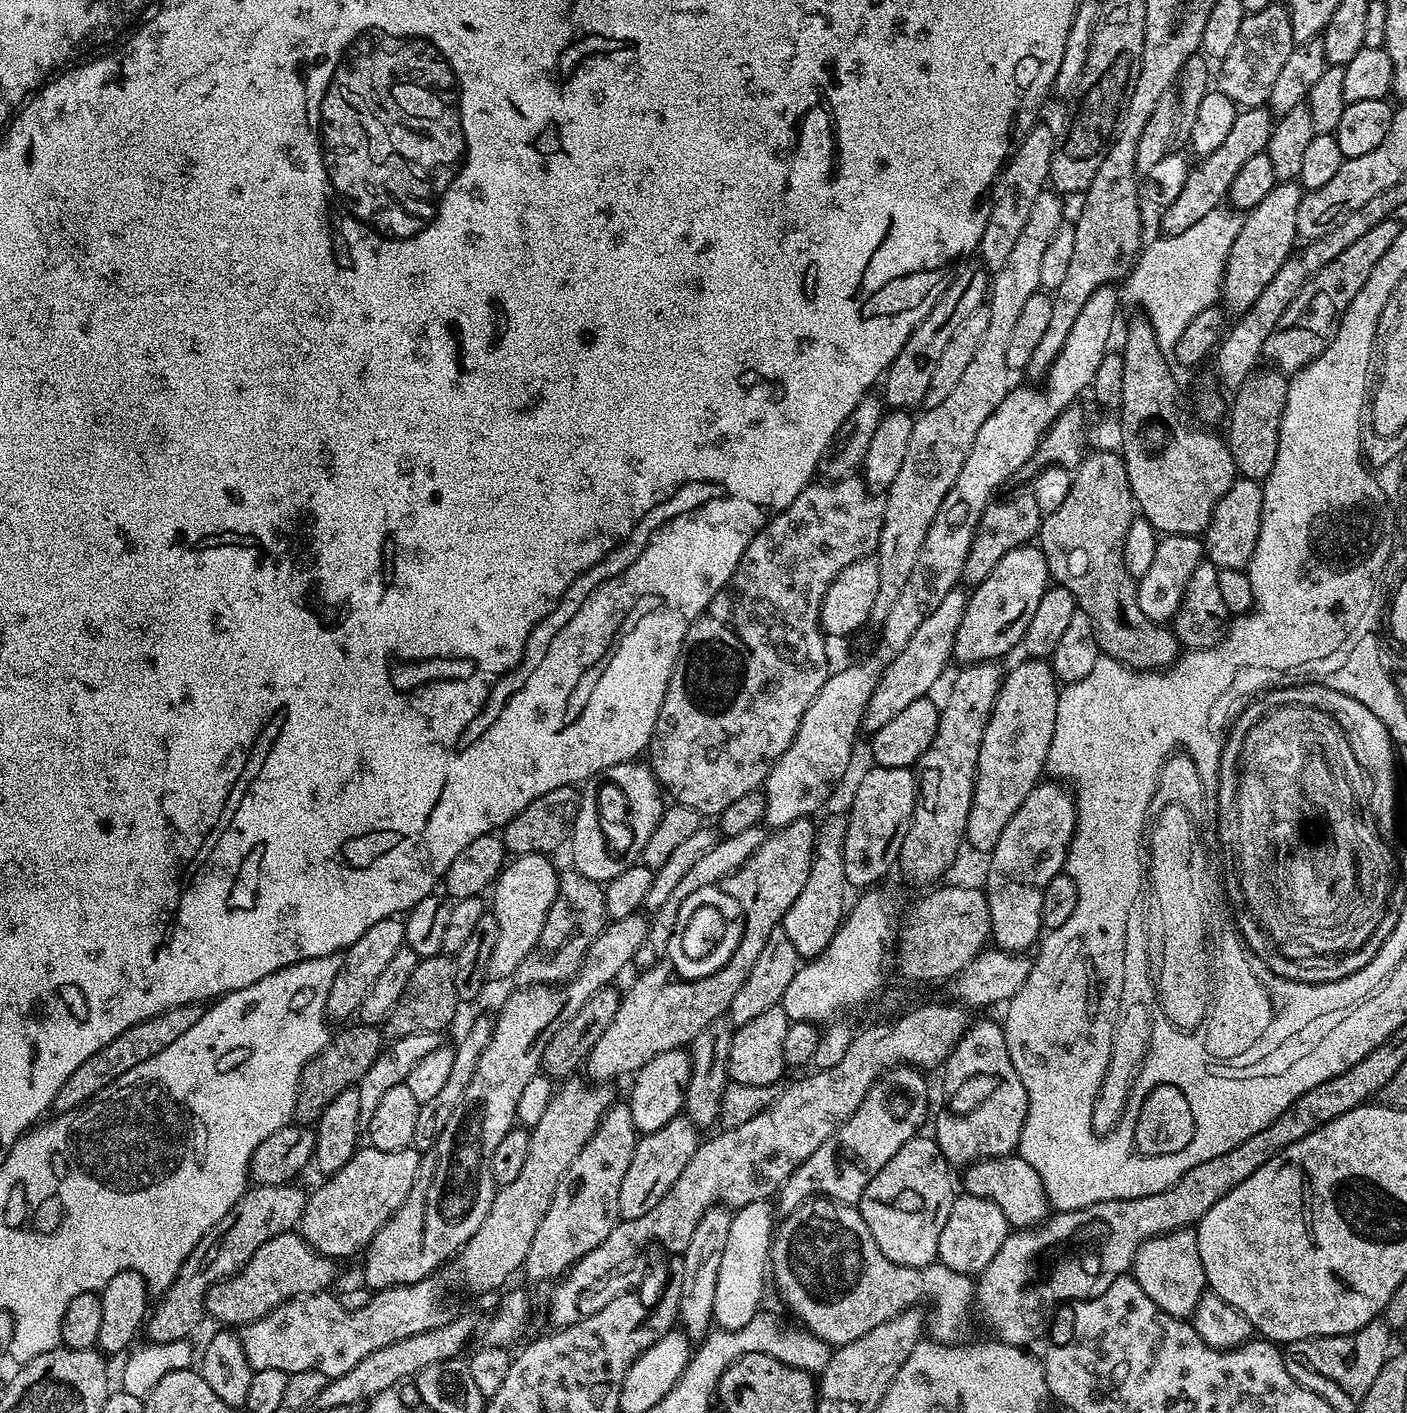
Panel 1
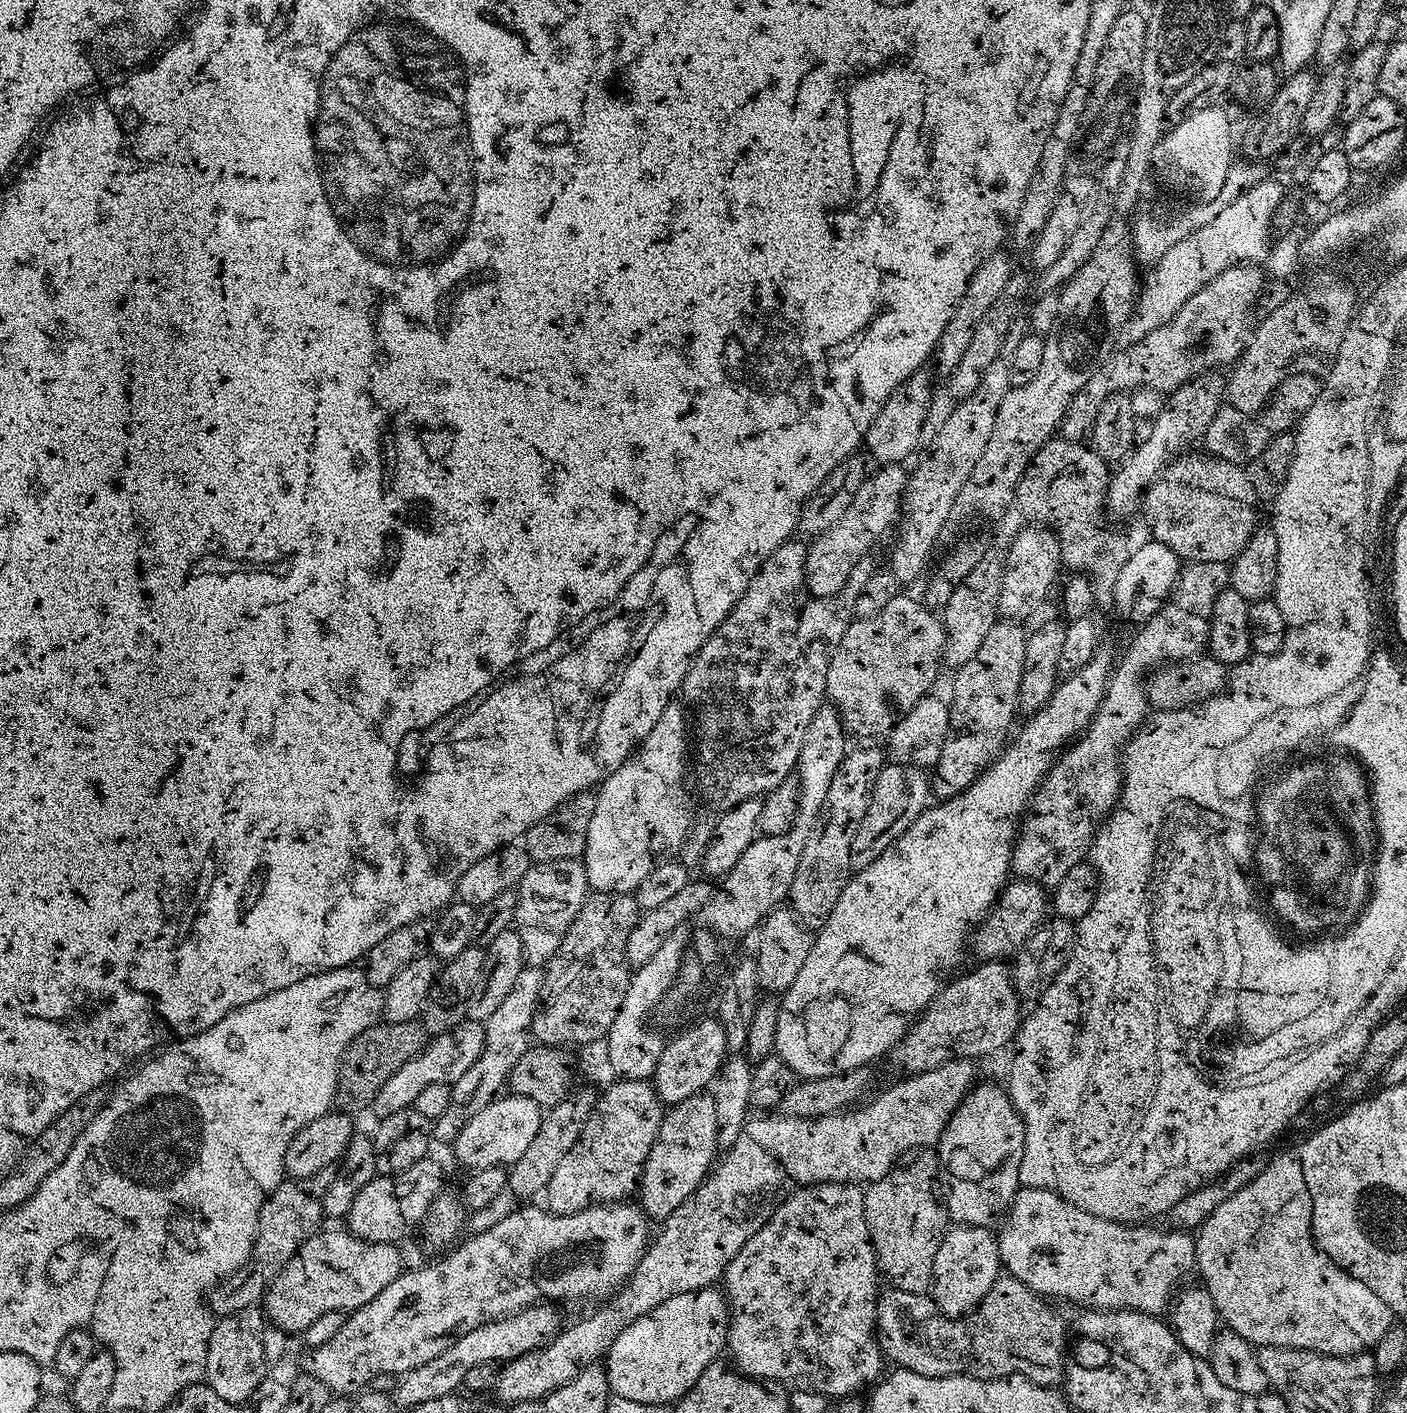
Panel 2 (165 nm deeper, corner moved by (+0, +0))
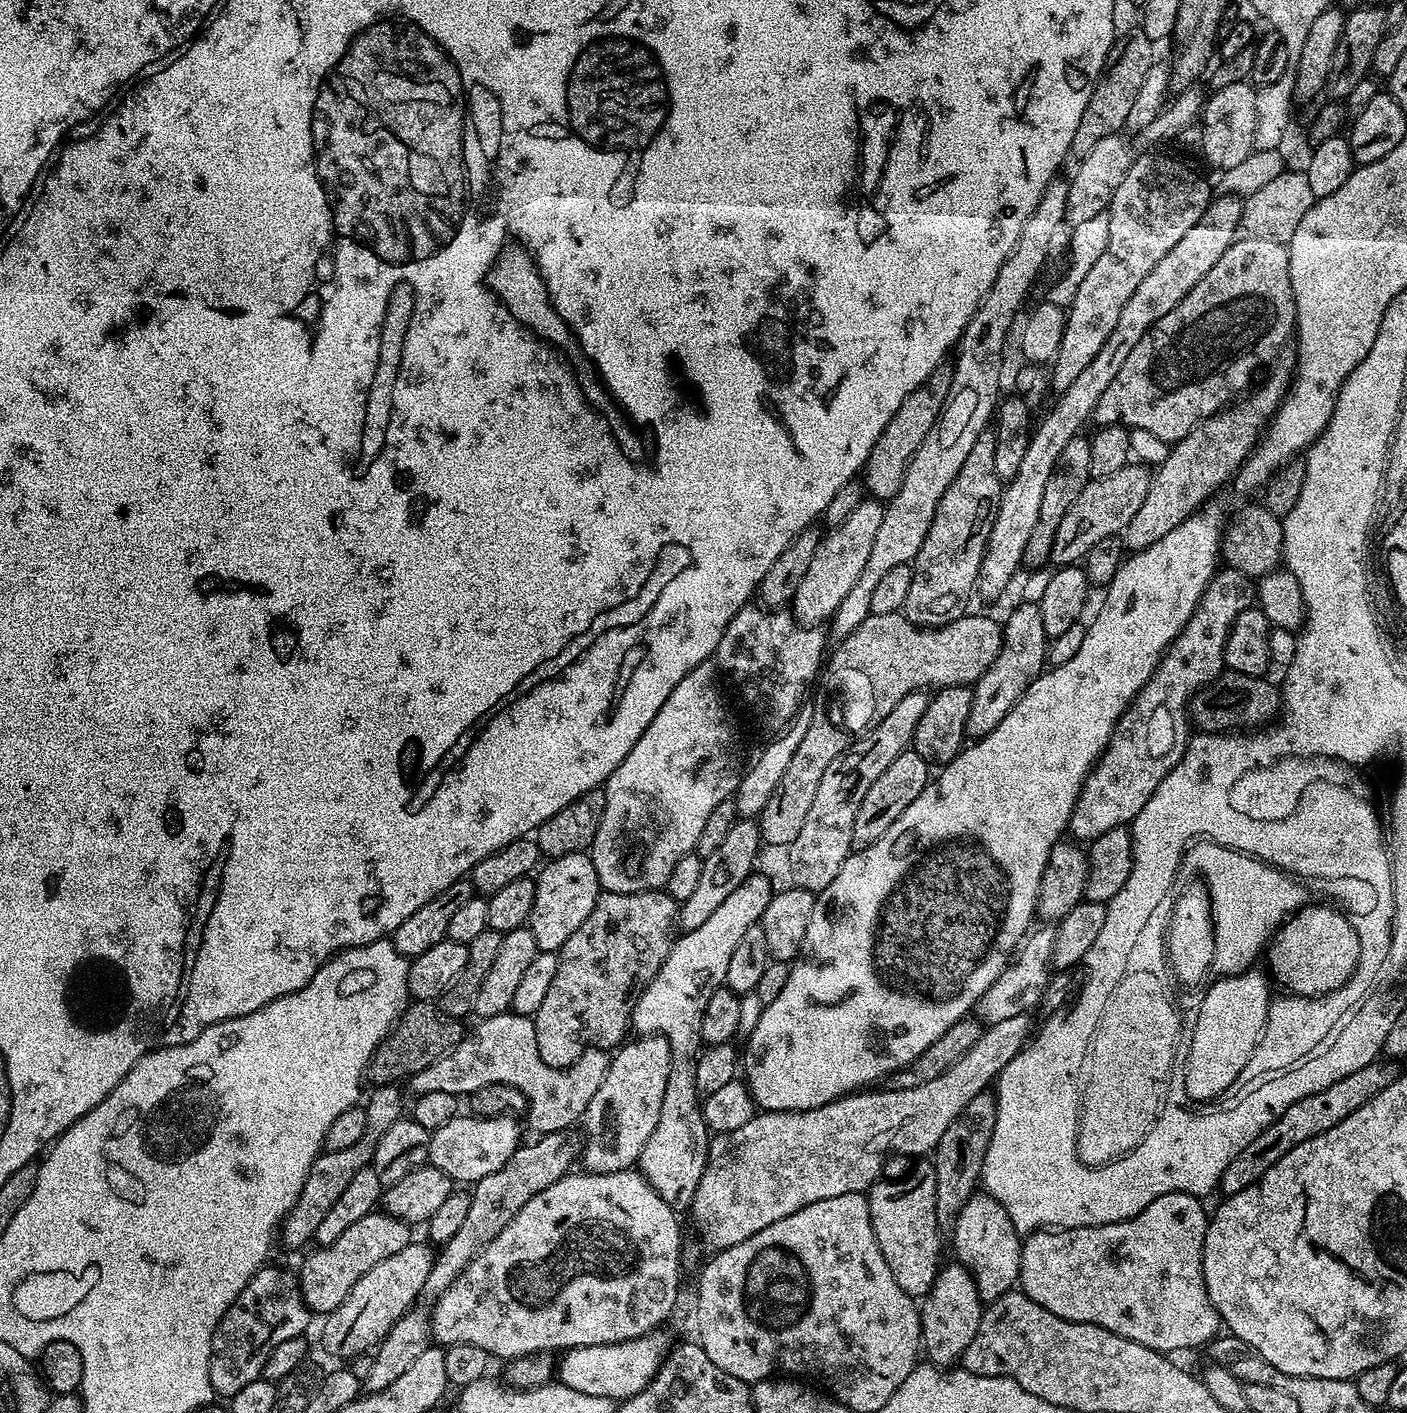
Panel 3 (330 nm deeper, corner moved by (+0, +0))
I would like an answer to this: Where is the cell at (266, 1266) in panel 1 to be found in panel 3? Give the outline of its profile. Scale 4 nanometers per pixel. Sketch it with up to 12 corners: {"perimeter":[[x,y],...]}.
{"perimeter":[[374,1210],[298,1271],[304,1304],[334,1311],[378,1262],[413,1243],[405,1220]]}

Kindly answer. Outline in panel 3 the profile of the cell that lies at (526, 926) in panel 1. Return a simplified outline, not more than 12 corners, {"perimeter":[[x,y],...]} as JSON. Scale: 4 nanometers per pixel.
{"perimeter":[[588,852],[549,859],[535,877],[530,927],[559,953],[602,889]]}

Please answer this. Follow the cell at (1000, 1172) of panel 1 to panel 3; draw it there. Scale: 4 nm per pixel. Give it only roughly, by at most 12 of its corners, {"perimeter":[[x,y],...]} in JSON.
{"perimeter":[[1209,1213],[1023,1237],[1019,1287],[1155,1352],[1216,1339]]}

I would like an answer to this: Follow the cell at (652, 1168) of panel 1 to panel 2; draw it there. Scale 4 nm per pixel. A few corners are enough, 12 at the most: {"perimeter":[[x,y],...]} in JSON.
{"perimeter":[[695,1092],[665,1111],[638,1181],[664,1221],[717,1155],[716,1104]]}

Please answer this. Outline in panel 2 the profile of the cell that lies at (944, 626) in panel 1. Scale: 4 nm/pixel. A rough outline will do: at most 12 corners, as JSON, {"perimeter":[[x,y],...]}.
{"perimeter":[[985,551],[942,609],[945,665],[970,662],[998,619],[1001,557]]}

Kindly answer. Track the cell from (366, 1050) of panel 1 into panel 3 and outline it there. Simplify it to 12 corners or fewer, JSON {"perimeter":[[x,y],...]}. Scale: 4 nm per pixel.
{"perimeter":[[433,1001],[409,1003],[368,1063],[371,1085],[424,1070],[466,1034]]}

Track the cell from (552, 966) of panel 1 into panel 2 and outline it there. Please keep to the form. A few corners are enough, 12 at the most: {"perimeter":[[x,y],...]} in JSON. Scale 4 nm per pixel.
{"perimeter":[[593,891],[542,972],[531,1039],[605,1037],[635,895]]}

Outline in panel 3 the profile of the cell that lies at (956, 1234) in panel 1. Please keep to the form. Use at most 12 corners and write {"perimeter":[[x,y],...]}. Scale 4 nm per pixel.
{"perimeter":[[945,1263],[923,1297],[922,1348],[952,1366],[980,1332],[968,1269]]}

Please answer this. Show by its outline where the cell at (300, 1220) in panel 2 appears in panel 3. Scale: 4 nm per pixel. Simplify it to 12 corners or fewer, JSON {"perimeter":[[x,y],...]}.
{"perimeter":[[395,1083],[375,1085],[366,1131],[312,1163],[283,1235],[309,1241],[382,1134],[405,1115]]}

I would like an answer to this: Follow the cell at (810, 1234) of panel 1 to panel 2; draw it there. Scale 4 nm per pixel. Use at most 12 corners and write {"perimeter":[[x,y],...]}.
{"perimeter":[[1001,1274],[970,1312],[889,1287],[880,1351],[923,1376],[1064,1375],[1064,1320]]}

